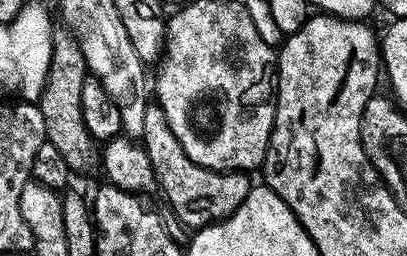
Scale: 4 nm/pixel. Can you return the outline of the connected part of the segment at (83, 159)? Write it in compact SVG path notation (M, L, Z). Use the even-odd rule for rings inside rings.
M61 26L53 33L51 66L47 70L47 82L41 91L39 107L43 114L45 139L57 147L59 155L67 161L70 173L89 172L99 164L99 144L88 132L83 118L83 84L87 75L83 50L68 28Z

